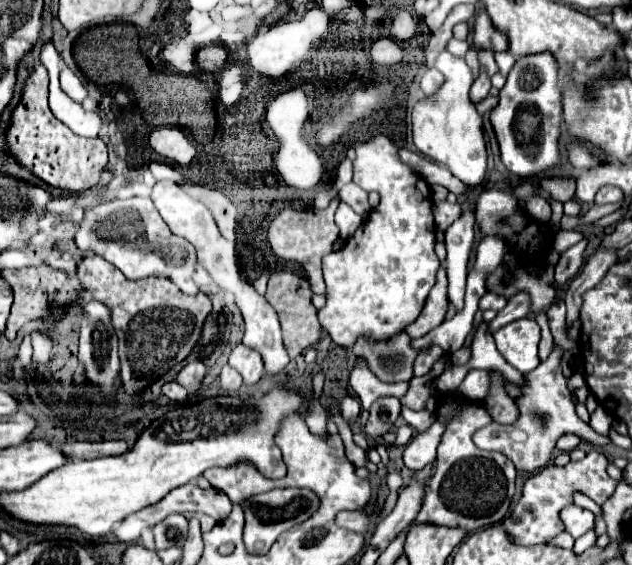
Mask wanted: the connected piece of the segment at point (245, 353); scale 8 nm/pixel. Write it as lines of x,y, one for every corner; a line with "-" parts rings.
237,345
229,355
229,365
243,377
243,385
255,385
263,377
263,361
257,351

